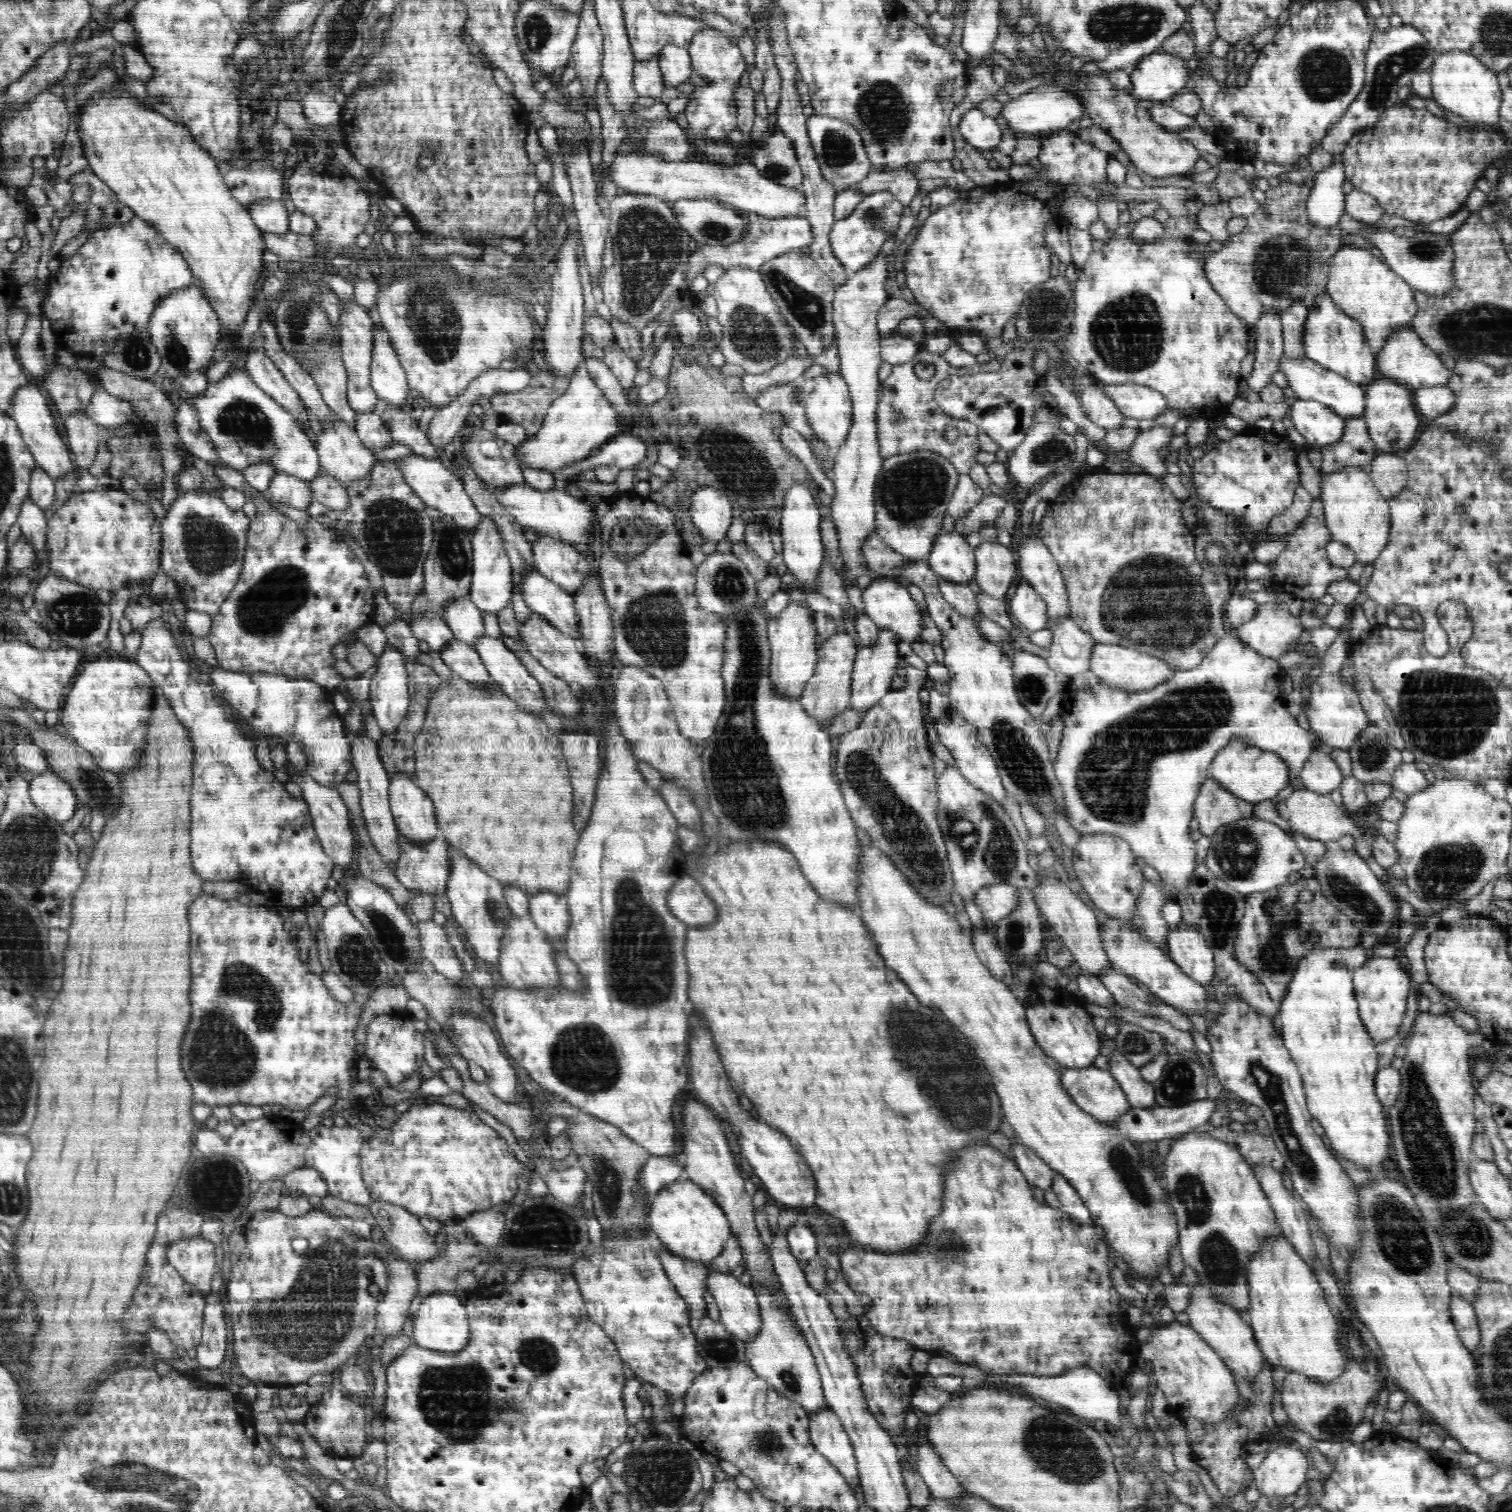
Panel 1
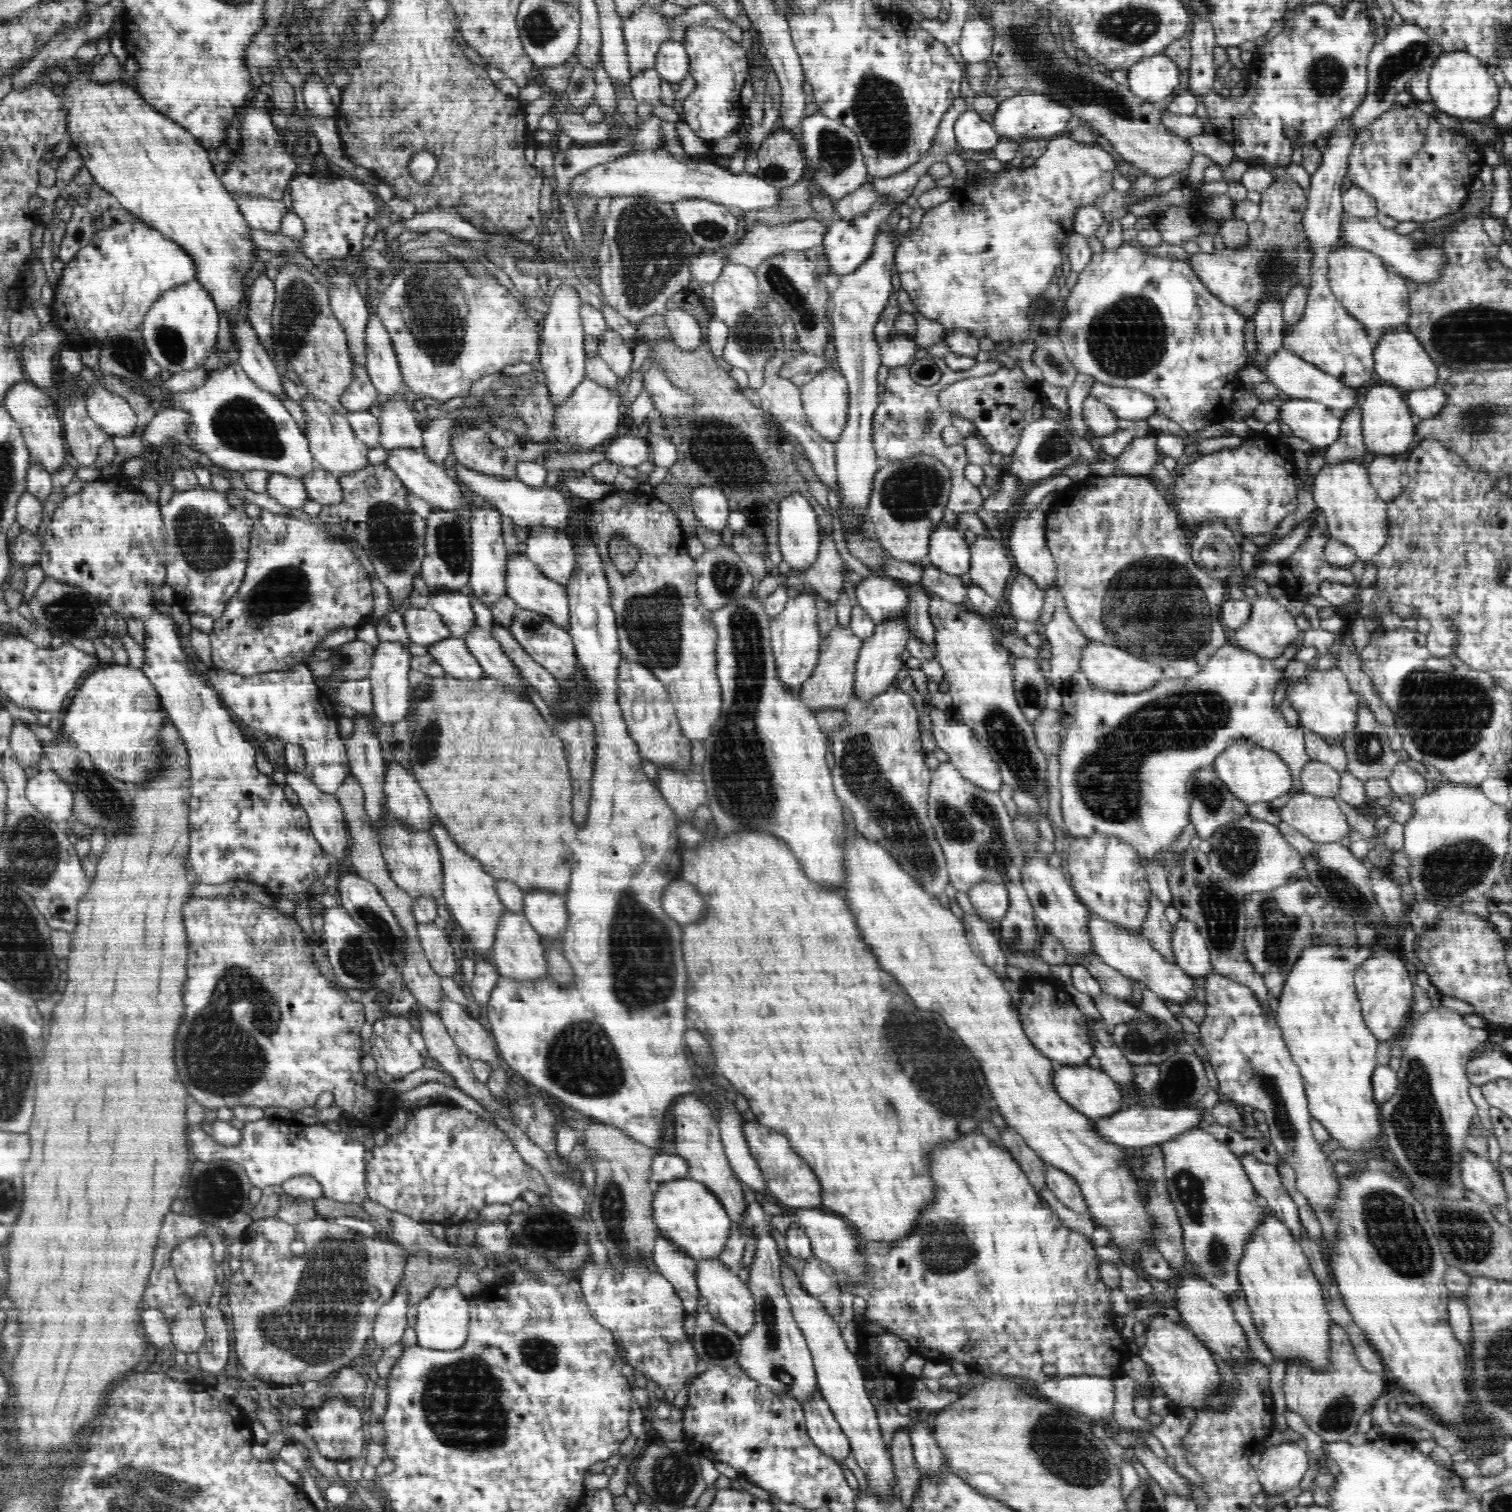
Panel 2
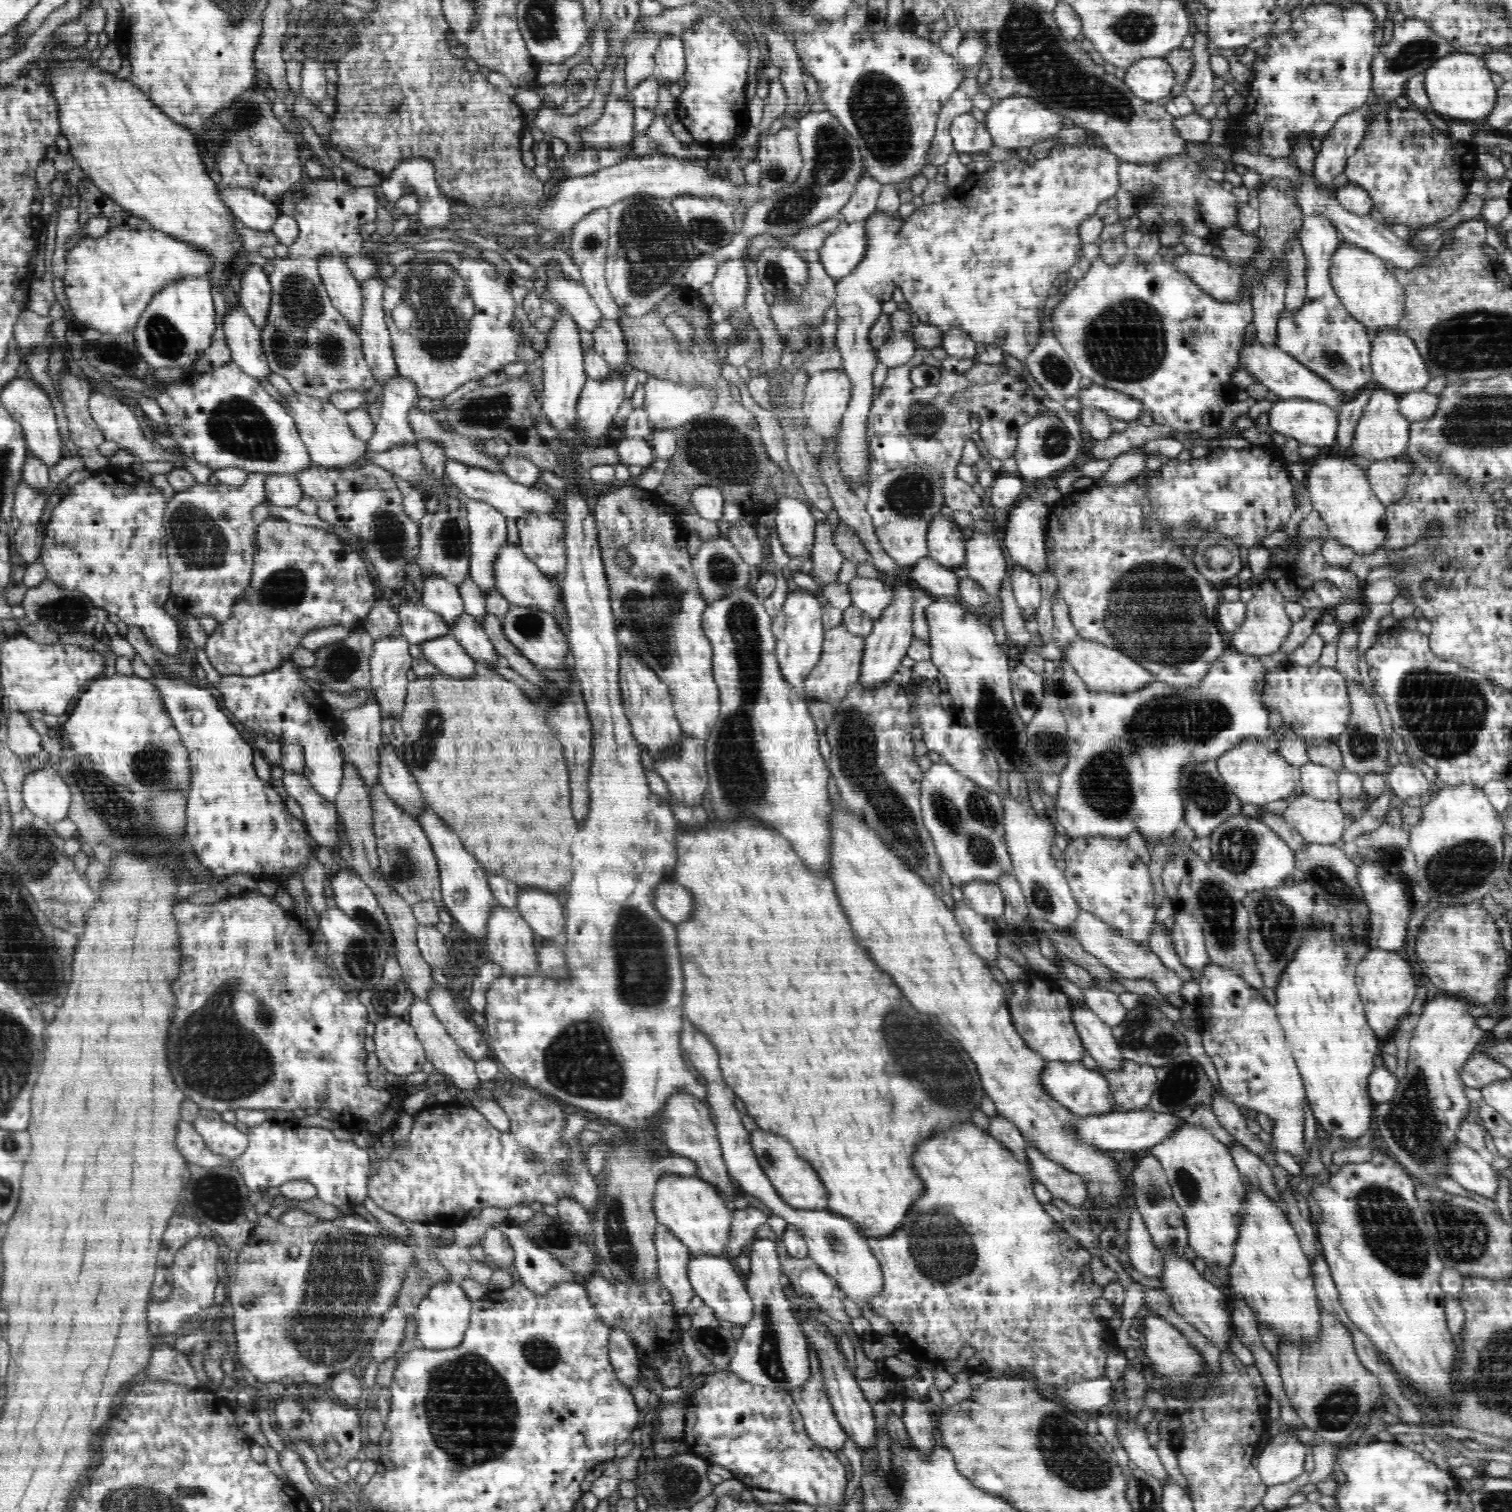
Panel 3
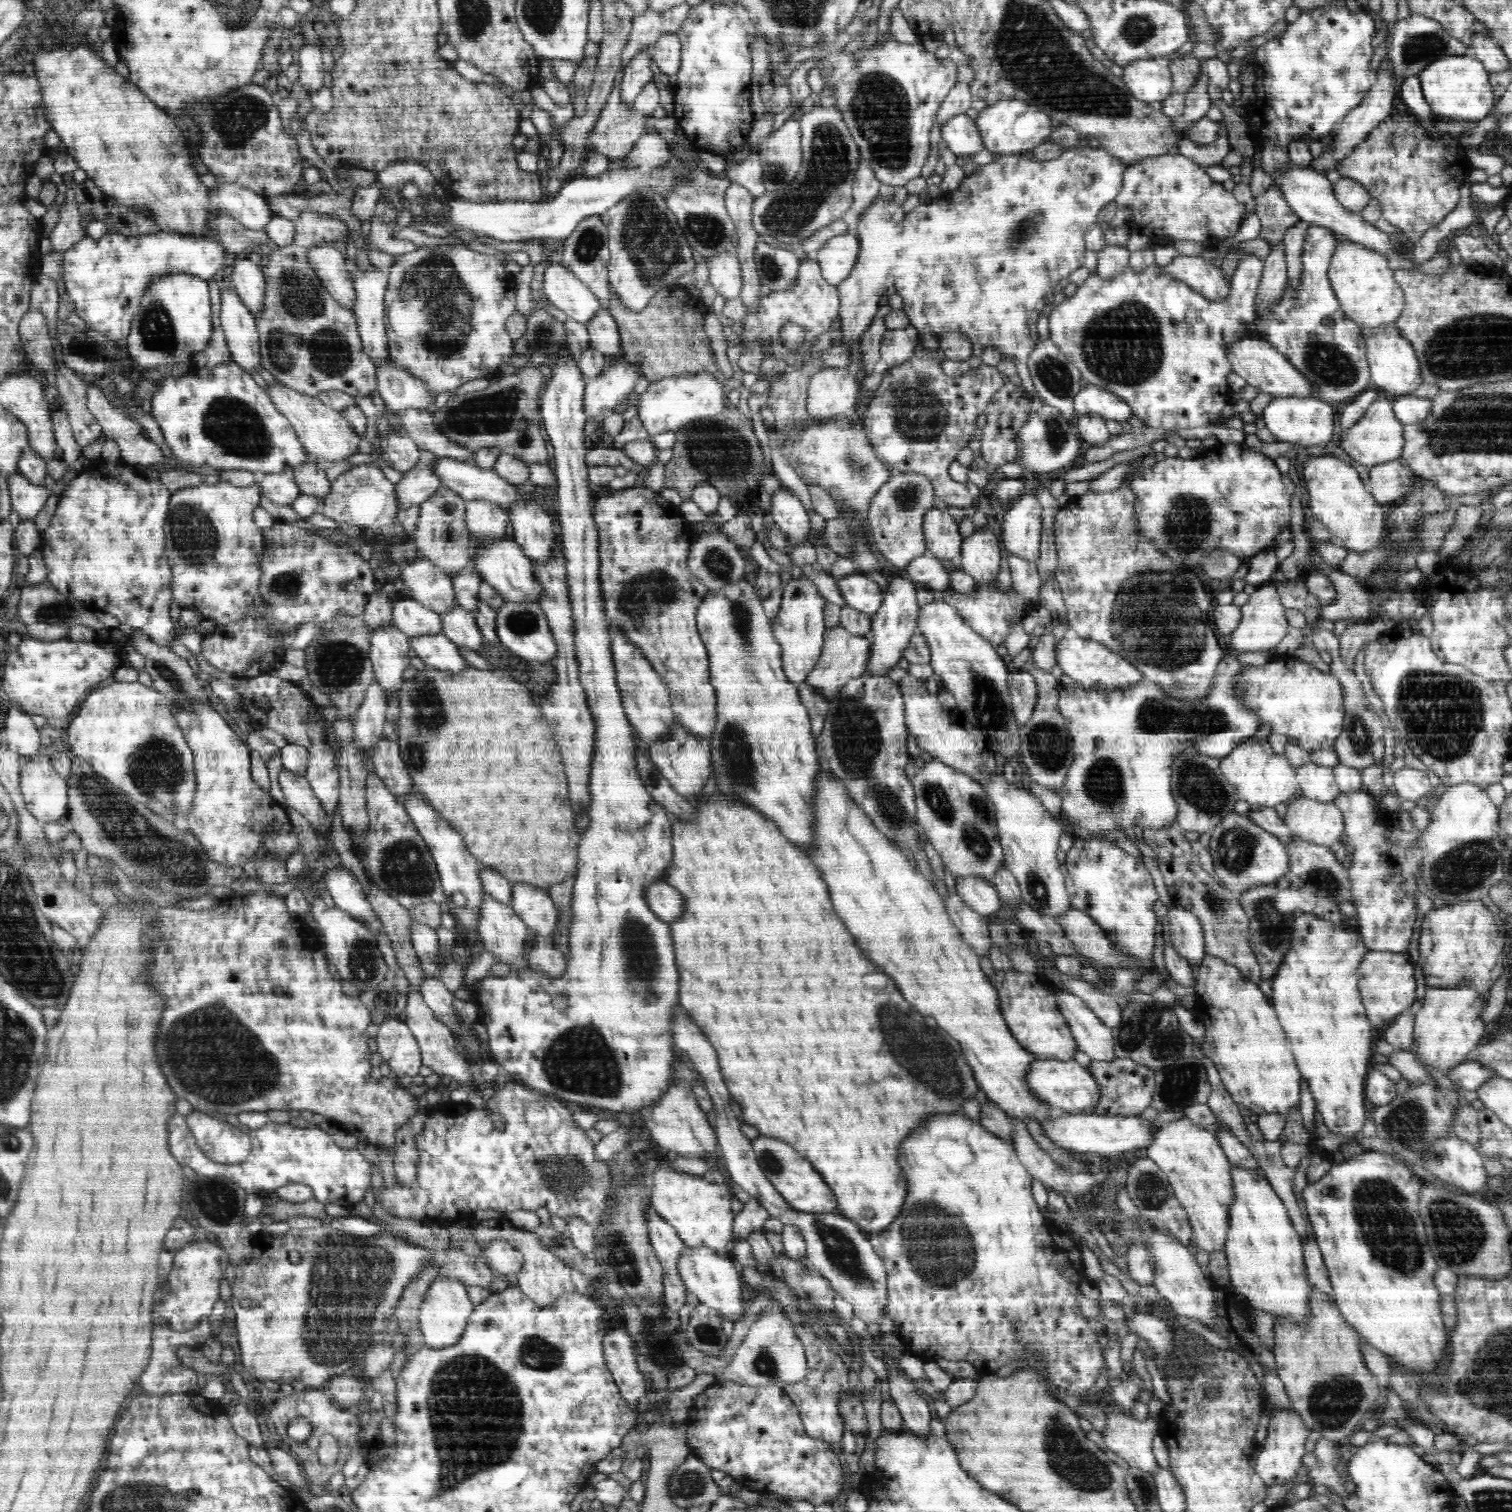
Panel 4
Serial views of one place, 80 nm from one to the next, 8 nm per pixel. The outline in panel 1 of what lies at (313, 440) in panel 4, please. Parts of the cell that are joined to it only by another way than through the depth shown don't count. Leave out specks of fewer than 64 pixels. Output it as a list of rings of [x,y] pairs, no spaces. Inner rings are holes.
[[[332,413],[327,418],[327,423],[323,425],[320,434],[316,435],[315,447],[320,463],[319,474],[334,476],[342,481],[342,484],[350,484],[352,481],[364,480],[368,478],[369,472],[376,464],[373,451],[366,447],[358,438],[356,431],[344,423],[336,413]]]

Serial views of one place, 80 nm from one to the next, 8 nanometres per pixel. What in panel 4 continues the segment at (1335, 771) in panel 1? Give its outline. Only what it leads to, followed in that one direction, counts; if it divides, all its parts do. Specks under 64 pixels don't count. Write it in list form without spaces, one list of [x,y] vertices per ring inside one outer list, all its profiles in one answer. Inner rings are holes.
[[[1312,762],[1297,769],[1297,781],[1301,796],[1322,802],[1333,801],[1341,793],[1336,784],[1332,767],[1320,766]]]

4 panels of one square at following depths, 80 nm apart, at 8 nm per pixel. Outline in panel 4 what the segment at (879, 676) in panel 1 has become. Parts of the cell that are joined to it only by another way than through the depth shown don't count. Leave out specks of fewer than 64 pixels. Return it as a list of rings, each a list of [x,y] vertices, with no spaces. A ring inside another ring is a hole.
[[[895,578],[887,585],[883,597],[884,602],[882,602],[877,614],[872,616],[871,631],[869,632],[871,646],[869,649],[868,671],[871,674],[884,676],[888,674],[888,669],[898,666],[908,641],[917,629],[919,611],[921,610],[917,602],[918,588],[906,578]]]

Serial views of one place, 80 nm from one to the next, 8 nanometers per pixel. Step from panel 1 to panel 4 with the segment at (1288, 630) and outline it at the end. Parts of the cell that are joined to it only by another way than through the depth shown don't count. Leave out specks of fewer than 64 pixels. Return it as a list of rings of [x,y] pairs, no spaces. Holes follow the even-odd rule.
[[[1272,581],[1257,586],[1242,608],[1240,624],[1231,632],[1231,652],[1270,652],[1286,636],[1290,625],[1285,617],[1285,607],[1280,601],[1276,584]]]

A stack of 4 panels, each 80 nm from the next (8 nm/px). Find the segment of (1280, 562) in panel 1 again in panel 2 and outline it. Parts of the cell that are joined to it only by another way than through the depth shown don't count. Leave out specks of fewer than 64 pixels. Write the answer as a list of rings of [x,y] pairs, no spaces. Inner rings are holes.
[[[1316,508],[1312,513],[1314,520],[1313,529],[1309,532],[1306,540],[1297,548],[1296,552],[1279,566],[1282,569],[1282,580],[1280,585],[1287,597],[1294,600],[1308,601],[1310,595],[1318,594],[1318,586],[1324,582],[1332,582],[1344,585],[1356,584],[1354,574],[1348,567],[1336,567],[1330,565],[1324,559],[1324,548],[1331,540],[1327,527],[1327,522],[1323,512]]]

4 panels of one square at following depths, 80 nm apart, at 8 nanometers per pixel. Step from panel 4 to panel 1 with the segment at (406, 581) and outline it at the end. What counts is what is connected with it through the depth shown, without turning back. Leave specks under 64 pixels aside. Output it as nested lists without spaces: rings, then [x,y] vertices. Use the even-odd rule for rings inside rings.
[[[470,594],[450,600],[441,617],[453,630],[456,639],[472,645],[485,633],[484,615],[471,600]]]

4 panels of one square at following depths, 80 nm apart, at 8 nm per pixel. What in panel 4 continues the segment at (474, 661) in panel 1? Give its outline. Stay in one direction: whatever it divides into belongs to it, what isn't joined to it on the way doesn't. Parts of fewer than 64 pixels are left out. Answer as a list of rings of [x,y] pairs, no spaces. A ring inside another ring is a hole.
[[[442,632],[410,637],[409,647],[414,649],[416,658],[426,668],[460,674],[468,666],[467,661],[458,652],[458,645]]]

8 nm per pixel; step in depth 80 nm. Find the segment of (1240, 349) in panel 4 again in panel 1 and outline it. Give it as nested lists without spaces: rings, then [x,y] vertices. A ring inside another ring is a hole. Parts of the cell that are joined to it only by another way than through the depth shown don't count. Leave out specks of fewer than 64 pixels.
[[[1284,355],[1277,368],[1278,374],[1284,374],[1288,380],[1286,388],[1293,390],[1295,396],[1302,400],[1317,400],[1330,407],[1338,416],[1354,419],[1362,417],[1365,409],[1365,386],[1354,384],[1351,380],[1309,358],[1292,358]]]

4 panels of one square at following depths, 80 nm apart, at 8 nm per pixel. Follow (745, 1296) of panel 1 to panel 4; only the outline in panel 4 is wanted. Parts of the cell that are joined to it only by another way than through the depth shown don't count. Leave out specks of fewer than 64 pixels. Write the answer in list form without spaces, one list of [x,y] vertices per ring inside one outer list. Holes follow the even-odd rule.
[[[685,1246],[678,1259],[678,1270],[688,1292],[692,1292],[701,1304],[718,1311],[725,1320],[736,1322],[743,1316],[746,1301],[740,1289],[741,1272],[731,1255],[704,1246]]]

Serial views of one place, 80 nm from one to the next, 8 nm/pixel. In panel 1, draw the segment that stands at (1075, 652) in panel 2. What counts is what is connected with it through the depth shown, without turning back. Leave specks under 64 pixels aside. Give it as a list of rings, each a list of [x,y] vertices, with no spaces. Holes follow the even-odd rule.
[[[1071,617],[1058,624],[1050,623],[1048,628],[1052,631],[1052,643],[1046,655],[1048,666],[1068,678],[1087,673],[1096,644],[1091,635],[1081,630]]]

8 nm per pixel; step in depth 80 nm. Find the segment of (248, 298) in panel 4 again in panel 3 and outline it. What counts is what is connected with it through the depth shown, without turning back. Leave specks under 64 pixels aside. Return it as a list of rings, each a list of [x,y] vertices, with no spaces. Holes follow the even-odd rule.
[[[247,263],[241,265],[240,271],[240,302],[242,308],[254,321],[254,325],[261,330],[268,324],[268,311],[270,310],[271,286],[268,275],[262,271],[260,265]]]

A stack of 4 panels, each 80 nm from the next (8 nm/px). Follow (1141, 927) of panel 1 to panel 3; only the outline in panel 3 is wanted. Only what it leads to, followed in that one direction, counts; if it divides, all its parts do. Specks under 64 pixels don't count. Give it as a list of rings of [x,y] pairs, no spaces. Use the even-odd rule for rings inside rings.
[[[1154,922],[1154,928],[1150,932],[1148,945],[1151,951],[1155,952],[1168,968],[1171,968],[1174,972],[1178,972],[1186,981],[1191,979],[1190,970],[1180,961],[1180,957],[1173,945],[1170,930],[1164,926],[1164,923],[1163,925],[1158,925],[1158,923]]]

